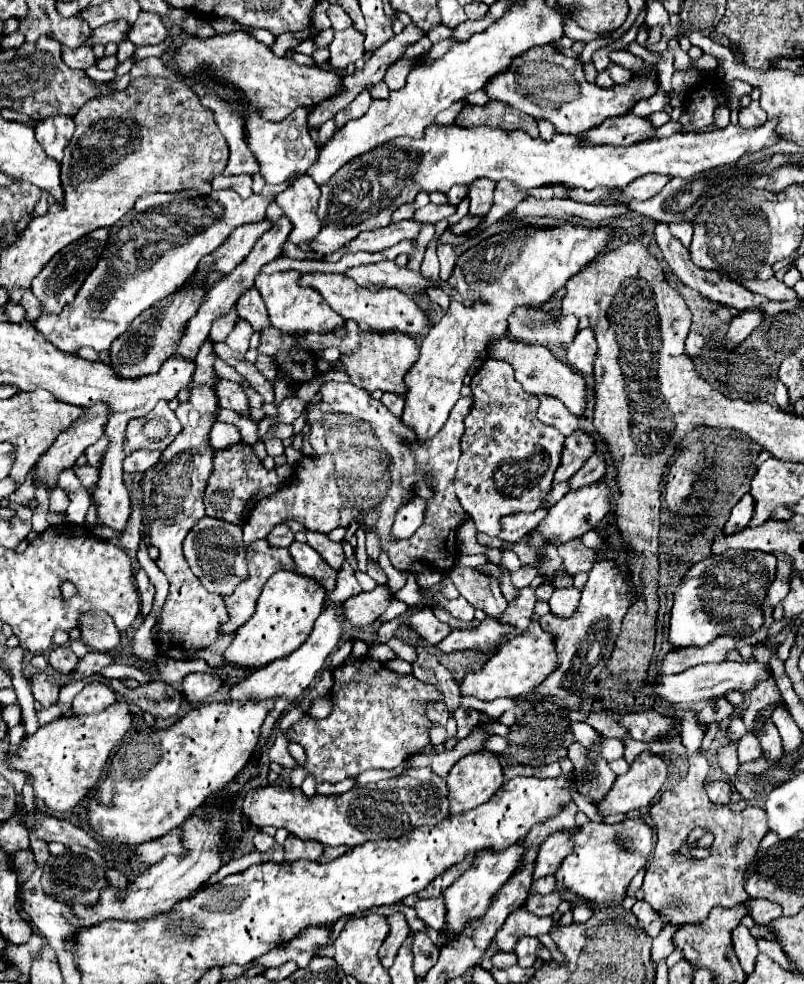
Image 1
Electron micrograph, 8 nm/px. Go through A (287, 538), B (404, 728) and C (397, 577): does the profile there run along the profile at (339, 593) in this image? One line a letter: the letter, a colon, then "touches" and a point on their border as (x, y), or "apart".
A: apart
B: apart
C: apart

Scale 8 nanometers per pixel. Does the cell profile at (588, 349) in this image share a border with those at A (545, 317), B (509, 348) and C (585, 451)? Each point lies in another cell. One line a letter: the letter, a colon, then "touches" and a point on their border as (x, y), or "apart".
A: touches (573, 341)
B: touches (576, 370)
C: apart

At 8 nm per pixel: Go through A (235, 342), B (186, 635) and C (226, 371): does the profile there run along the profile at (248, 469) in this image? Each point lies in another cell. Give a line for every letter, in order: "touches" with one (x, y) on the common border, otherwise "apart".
A: apart
B: touches (206, 485)
C: apart

